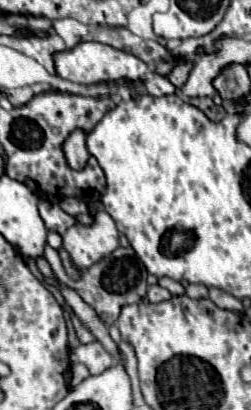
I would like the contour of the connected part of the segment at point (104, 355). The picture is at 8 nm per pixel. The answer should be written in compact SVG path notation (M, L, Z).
M99 342L79 344L75 350L71 350L69 360L71 360L71 364L75 364L75 362L85 364L91 374L101 374L103 370L113 366L113 356Z

